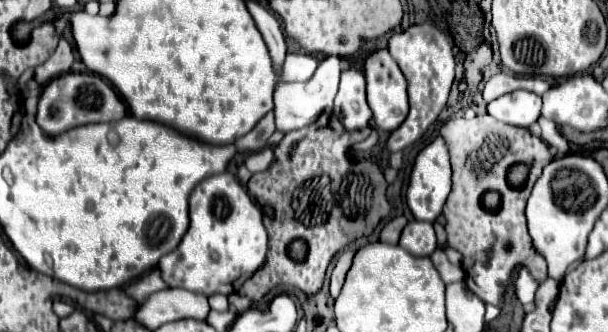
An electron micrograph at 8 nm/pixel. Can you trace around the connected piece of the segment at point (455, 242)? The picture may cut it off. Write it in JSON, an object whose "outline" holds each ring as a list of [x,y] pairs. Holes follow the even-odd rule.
{"outline":[[[448,119],[440,135],[450,151],[452,161],[452,191],[444,205],[446,217],[446,233],[448,245],[458,249],[464,259],[462,267],[466,271],[466,285],[474,295],[478,295],[484,303],[502,307],[508,283],[516,267],[522,265],[538,251],[532,245],[526,227],[526,201],[528,195],[540,177],[544,165],[548,165],[554,157],[544,141],[530,135],[526,129],[510,127],[498,123],[496,119]],[[474,149],[476,149],[476,169],[474,169]],[[516,163],[526,163],[530,167],[528,179],[512,187],[508,183],[508,169]],[[486,191],[500,193],[500,207],[498,211],[488,211],[482,205],[482,195]],[[492,249],[492,251],[490,251]]]}

